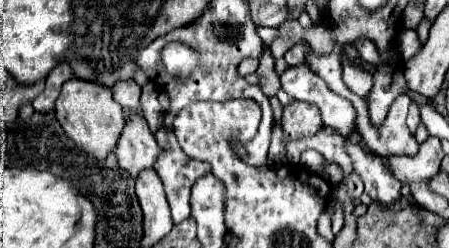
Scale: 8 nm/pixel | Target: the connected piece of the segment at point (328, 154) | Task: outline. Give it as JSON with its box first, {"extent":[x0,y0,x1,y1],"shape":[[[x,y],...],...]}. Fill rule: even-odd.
{"extent":[291,125,353,177],"shape":[[[323,125],[321,131],[315,133],[315,135],[311,135],[309,139],[299,139],[299,141],[291,143],[291,161],[297,163],[299,155],[305,149],[315,149],[327,161],[341,165],[343,171],[345,171],[345,177],[347,177],[353,171],[353,167],[351,167],[351,157],[345,151],[345,145],[347,145],[347,139],[337,129]]]}

